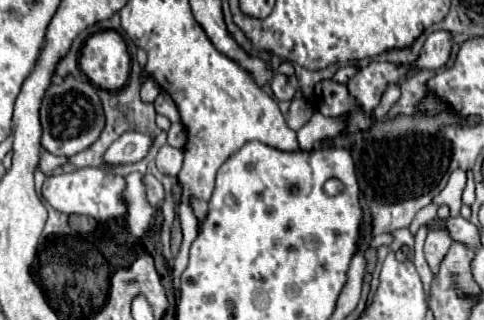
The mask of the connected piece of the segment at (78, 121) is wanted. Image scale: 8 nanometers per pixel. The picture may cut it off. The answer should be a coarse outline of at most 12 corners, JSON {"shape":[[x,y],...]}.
{"shape":[[65,76],[49,86],[41,146],[71,158],[105,128],[89,80]]}

